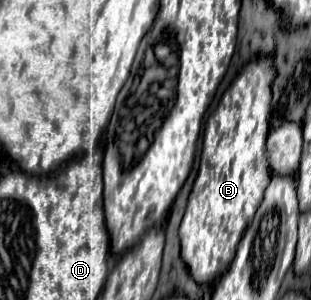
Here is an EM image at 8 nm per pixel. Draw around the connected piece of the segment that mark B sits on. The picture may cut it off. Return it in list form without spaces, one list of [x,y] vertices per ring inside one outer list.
[[[270,59],[250,61],[236,81],[228,87],[224,97],[220,99],[216,111],[208,117],[204,129],[204,147],[200,159],[200,171],[194,181],[188,207],[180,225],[180,241],[182,241],[182,261],[188,259],[190,275],[196,283],[214,283],[228,271],[232,257],[236,255],[238,241],[242,239],[248,223],[252,221],[258,205],[262,203],[264,189],[272,177],[268,169],[266,156],[266,140],[270,130],[272,81],[274,81],[274,65]]]

